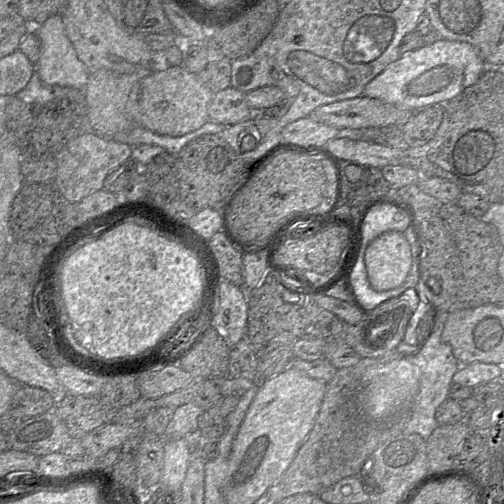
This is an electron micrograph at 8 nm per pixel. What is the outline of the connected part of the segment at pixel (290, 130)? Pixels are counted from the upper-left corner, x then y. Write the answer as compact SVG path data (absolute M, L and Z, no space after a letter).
M305 117L286 125L281 132L281 141L302 145L326 145L329 140L337 137L338 132L336 127Z

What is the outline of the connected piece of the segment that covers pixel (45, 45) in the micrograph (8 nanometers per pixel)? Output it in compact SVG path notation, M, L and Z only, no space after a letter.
M61 13L49 16L39 26L32 26L40 40L40 52L35 63L35 72L42 82L49 85L68 86L75 89L84 89L89 79L89 70L78 58L77 53L69 40Z

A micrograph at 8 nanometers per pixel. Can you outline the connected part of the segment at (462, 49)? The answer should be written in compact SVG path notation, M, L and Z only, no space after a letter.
M441 39L431 45L402 54L365 86L362 96L381 100L403 111L417 111L432 105L443 105L455 99L464 89L474 85L485 70L485 62L471 44Z

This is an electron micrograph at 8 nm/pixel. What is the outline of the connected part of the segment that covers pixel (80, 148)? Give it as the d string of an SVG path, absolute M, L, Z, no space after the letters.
M80 132L54 155L57 163L57 174L53 182L55 190L65 201L79 203L93 192L104 189L104 181L112 169L132 160L132 148L112 138Z

